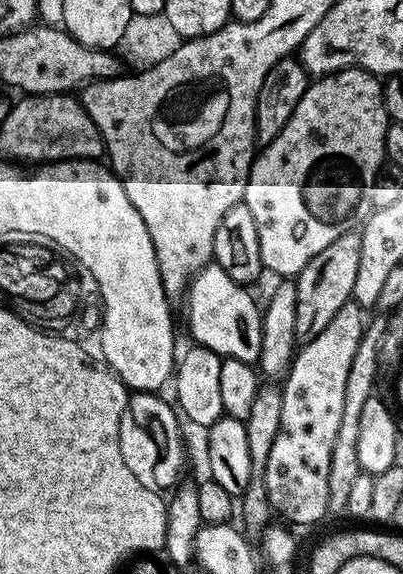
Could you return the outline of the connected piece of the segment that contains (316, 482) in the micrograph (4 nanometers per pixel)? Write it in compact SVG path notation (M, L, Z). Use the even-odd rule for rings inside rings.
M350 301L342 304L342 309L338 311L338 316L334 316L334 320L330 320L330 325L325 328L319 336L314 336L314 340L303 343L295 352L295 357L292 359L292 367L288 369L288 373L282 382L282 424L278 424L278 436L274 436L274 448L270 448L270 456L266 464L266 472L264 473L264 483L266 484L266 492L268 499L272 505L273 511L277 515L281 514L285 523L291 524L293 522L296 526L312 526L315 522L323 520L328 511L328 487L330 477L330 462L331 452L334 449L334 442L338 437L338 428L341 427L342 410L345 403L346 393L346 378L347 373L350 372L351 362L354 360L355 353L358 352L359 342L363 338L366 327L365 311L357 302Z

